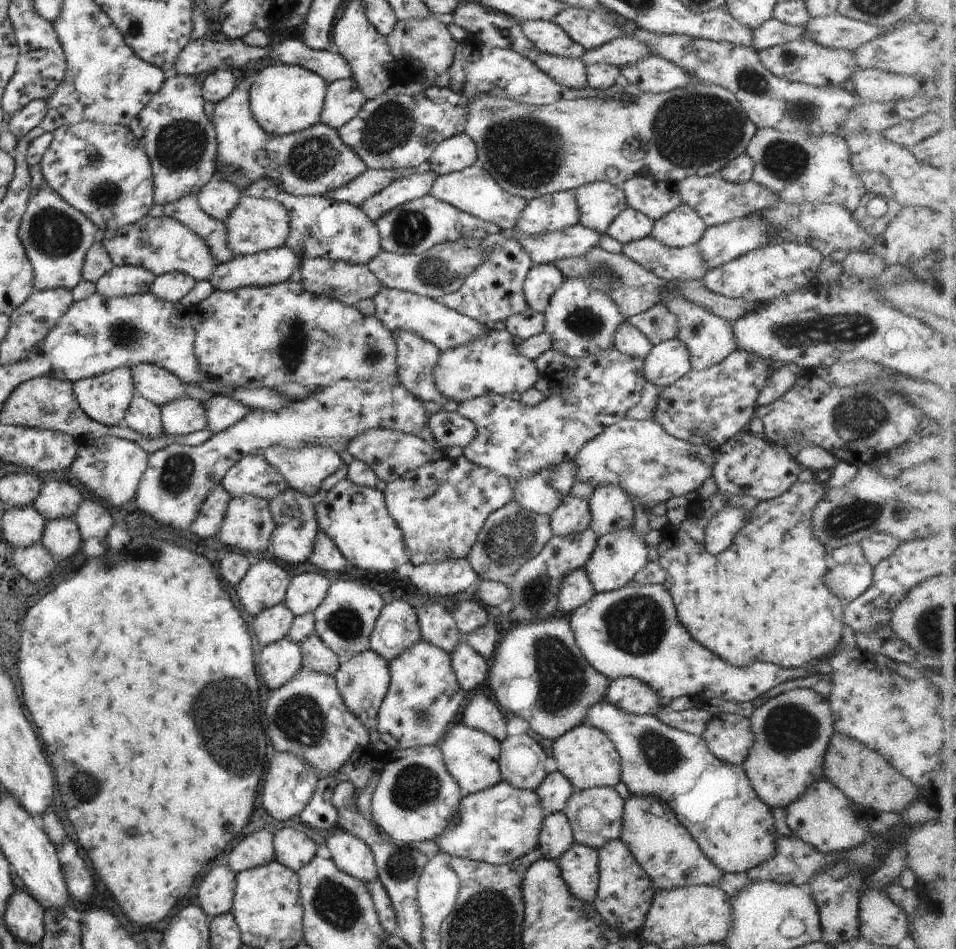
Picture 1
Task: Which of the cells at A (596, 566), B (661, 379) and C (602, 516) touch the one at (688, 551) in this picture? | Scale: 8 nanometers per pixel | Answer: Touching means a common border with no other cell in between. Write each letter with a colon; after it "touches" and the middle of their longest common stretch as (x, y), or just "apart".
A: touches (638, 571)
B: apart
C: apart

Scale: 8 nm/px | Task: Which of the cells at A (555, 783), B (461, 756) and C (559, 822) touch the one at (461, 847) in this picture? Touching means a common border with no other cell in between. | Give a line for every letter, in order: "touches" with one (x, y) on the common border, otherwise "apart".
A: touches (538, 802)
B: touches (481, 789)
C: touches (538, 830)

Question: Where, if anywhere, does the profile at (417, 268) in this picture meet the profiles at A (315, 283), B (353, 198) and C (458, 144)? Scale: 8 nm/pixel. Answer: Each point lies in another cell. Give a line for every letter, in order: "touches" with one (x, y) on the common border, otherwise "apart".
A: touches (373, 275)
B: apart
C: apart

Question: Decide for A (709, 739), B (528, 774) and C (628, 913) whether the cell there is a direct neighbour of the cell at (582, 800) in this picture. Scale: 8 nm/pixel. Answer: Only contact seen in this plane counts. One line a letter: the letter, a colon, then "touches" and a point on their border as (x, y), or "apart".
A: apart
B: apart
C: touches (606, 841)

